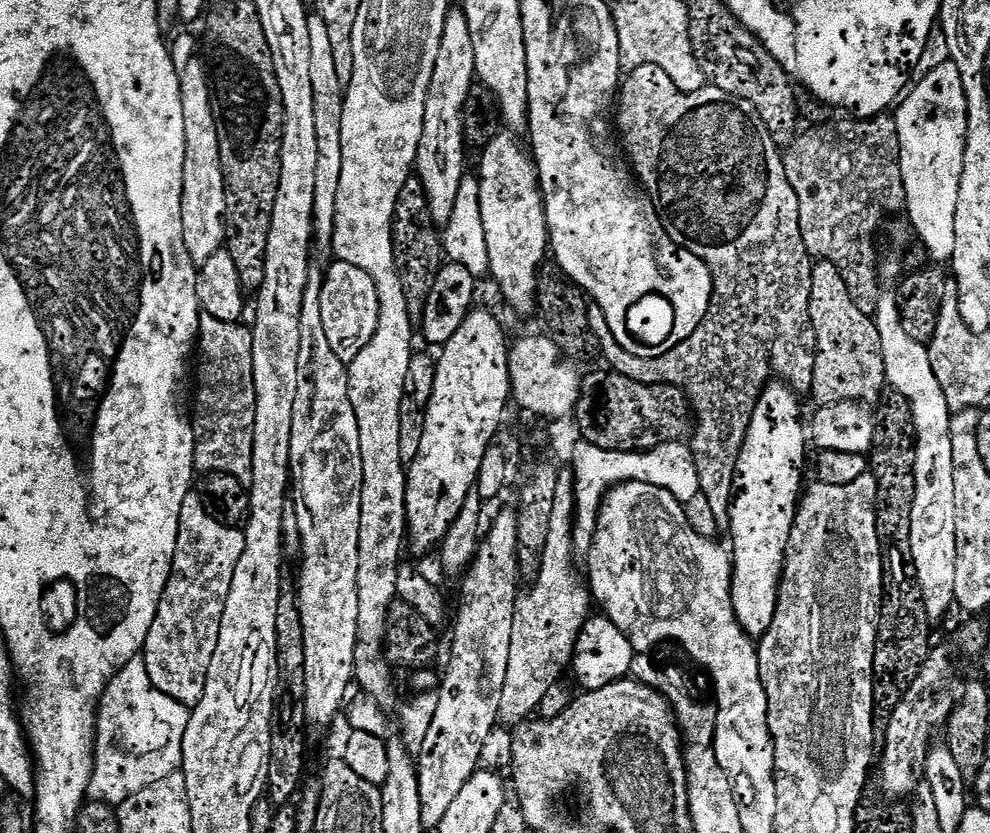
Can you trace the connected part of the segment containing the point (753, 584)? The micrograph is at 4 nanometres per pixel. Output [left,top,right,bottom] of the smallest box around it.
[726,382,806,638]

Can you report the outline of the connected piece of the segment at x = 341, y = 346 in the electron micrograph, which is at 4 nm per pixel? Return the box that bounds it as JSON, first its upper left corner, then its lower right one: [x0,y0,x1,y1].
[321,260,380,362]

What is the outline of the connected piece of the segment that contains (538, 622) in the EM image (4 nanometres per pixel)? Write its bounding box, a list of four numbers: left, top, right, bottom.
[499,466,590,724]

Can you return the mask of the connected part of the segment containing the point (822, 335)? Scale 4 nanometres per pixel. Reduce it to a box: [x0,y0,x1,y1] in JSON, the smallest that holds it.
[808,260,886,406]

